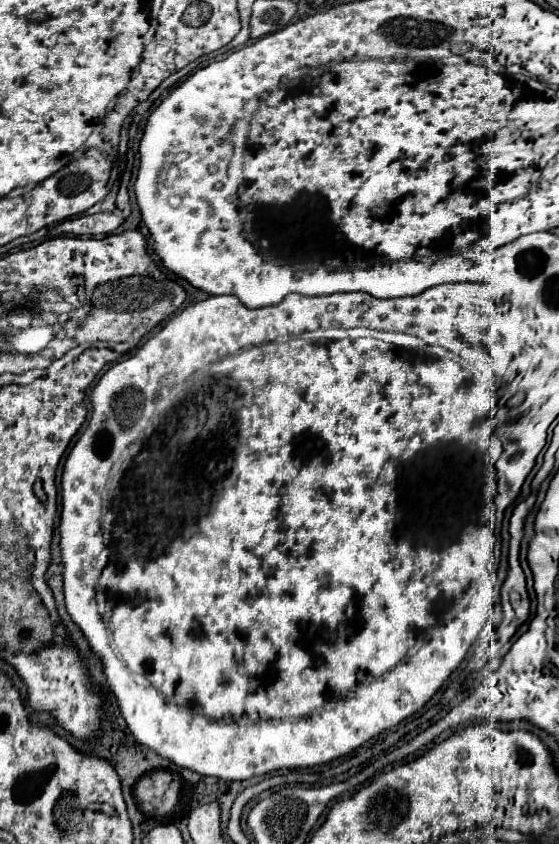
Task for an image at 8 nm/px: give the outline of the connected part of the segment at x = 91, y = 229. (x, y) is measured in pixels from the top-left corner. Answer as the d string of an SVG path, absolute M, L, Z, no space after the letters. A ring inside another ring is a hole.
M113 197L114 214L93 214L93 216L79 216L73 220L65 220L51 228L53 236L99 236L99 234L111 234L123 224L123 218L119 218L122 212L115 206L115 197ZM118 215L118 216L115 216Z

